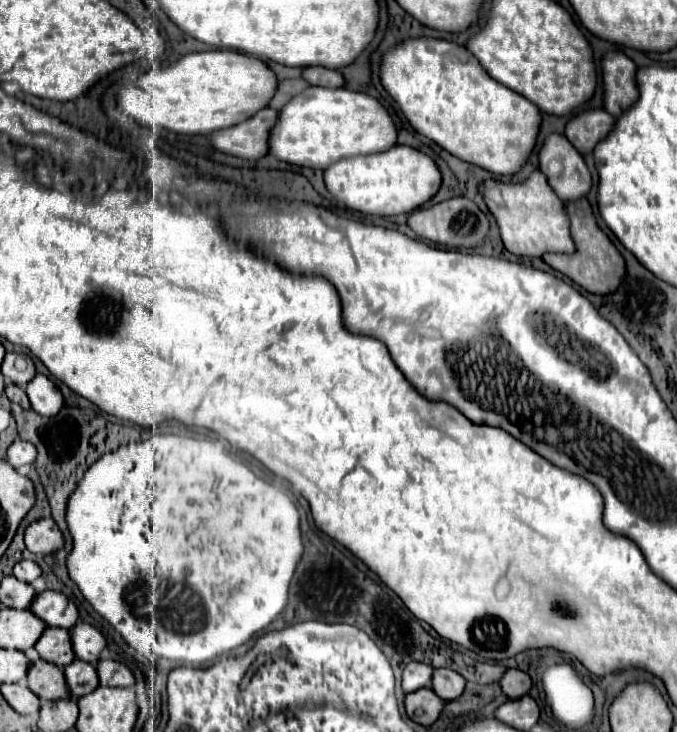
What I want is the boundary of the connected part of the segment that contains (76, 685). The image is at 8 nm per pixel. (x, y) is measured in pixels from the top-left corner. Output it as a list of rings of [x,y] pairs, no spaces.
[[[74,659],[70,665],[64,667],[64,675],[66,675],[66,683],[70,687],[72,699],[78,699],[98,687],[98,675],[96,675],[96,669],[92,663]]]

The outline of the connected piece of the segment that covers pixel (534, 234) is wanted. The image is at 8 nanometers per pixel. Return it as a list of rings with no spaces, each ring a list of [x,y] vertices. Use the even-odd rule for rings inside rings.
[[[534,171],[524,183],[484,181],[480,193],[490,213],[496,217],[504,247],[520,257],[542,257],[544,253],[574,253],[574,241],[570,237],[570,219],[564,209],[564,201],[558,199],[548,185],[544,173]]]

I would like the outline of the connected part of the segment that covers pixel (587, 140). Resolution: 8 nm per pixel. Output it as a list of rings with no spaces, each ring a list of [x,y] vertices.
[[[590,109],[582,115],[576,115],[566,125],[566,137],[568,141],[582,153],[588,155],[594,151],[594,145],[610,133],[610,125],[614,125],[614,117],[602,109]]]

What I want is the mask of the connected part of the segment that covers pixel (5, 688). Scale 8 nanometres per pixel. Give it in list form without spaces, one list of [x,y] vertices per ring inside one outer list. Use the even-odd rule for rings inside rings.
[[[26,683],[2,685],[2,695],[20,715],[36,715],[40,711],[40,699],[28,689]]]

